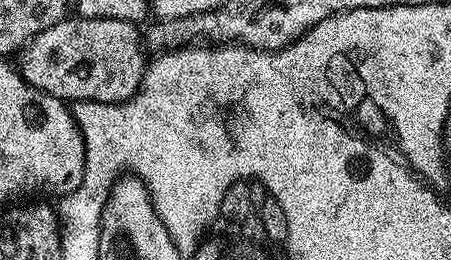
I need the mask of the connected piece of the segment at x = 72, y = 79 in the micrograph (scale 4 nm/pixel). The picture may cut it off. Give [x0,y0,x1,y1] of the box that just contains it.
[17,16,149,104]

